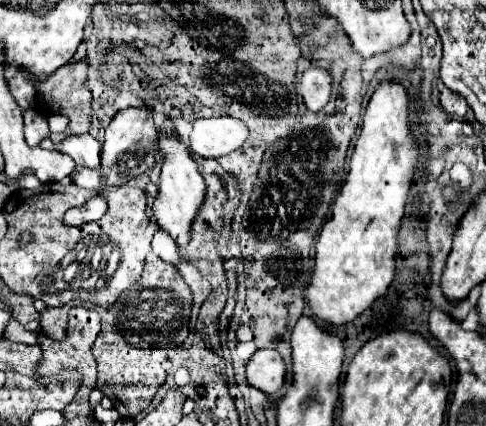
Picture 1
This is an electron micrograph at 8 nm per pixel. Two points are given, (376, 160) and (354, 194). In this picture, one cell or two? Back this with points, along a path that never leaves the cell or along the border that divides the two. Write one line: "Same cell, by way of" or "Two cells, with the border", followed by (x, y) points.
Same cell, by way of (362, 177)

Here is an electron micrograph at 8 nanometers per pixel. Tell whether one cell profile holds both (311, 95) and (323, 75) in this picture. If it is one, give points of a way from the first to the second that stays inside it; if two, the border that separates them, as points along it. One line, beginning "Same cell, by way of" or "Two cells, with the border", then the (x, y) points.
Same cell, by way of (308, 82)

